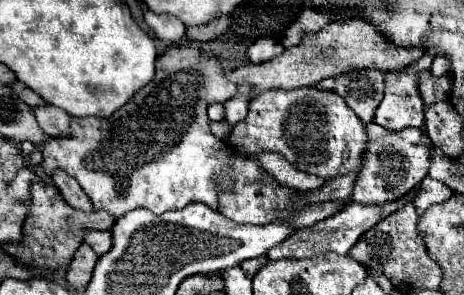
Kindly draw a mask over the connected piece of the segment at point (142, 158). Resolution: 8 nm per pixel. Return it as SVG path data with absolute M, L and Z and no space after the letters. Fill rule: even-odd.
M168 46L156 60L154 78L120 108L120 118L118 112L112 114L108 128L104 128L104 120L98 128L98 118L72 118L70 138L48 138L48 142L42 144L42 170L48 178L52 178L54 170L68 172L78 180L96 210L104 210L116 218L134 208L164 214L168 210L184 208L190 202L204 202L212 210L218 210L220 188L214 174L228 170L228 160L234 152L228 150L224 140L210 134L206 108L212 102L226 102L234 94L236 86L224 76L216 58L200 54L200 50L192 46Z

